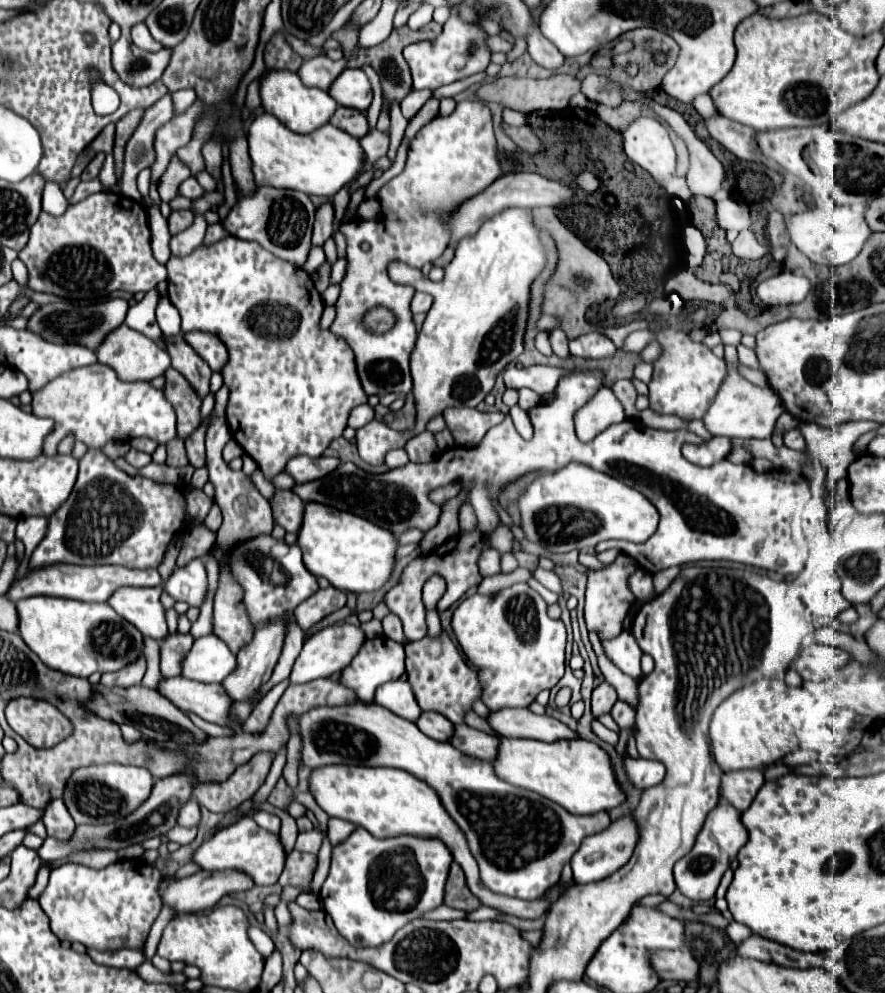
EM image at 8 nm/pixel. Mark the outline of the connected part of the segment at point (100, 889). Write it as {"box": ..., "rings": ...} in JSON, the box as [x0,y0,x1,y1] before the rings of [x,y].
{"box":[39,858,163,952],"rings":[[[141,858],[121,860],[101,870],[81,864],[61,864],[51,870],[47,890],[39,904],[49,916],[51,930],[59,940],[81,942],[99,952],[105,950],[143,950],[149,928],[163,906],[157,886],[161,872]]]}

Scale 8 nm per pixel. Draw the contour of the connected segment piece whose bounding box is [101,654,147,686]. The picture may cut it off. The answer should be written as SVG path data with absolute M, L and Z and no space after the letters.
M141 654L141 658L137 658L129 666L125 666L117 672L105 672L101 682L105 686L135 686L135 684L141 684L145 670L147 670L147 664L145 664L145 656Z

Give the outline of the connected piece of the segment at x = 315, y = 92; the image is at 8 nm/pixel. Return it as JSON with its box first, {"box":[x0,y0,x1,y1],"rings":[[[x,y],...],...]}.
{"box":[259,70,337,134],"rings":[[[267,70],[259,78],[259,92],[263,110],[273,114],[281,124],[285,124],[289,130],[297,134],[309,134],[329,122],[333,116],[333,110],[337,108],[337,102],[321,88],[309,88],[305,86],[299,76],[291,70]]]}

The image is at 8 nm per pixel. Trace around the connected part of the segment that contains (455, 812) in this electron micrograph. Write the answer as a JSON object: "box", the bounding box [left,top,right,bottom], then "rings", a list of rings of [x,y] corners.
{"box":[301,702,611,900],"rings":[[[349,702],[343,706],[317,706],[301,716],[301,764],[309,768],[327,764],[391,766],[427,782],[441,798],[447,814],[463,830],[469,850],[479,864],[481,882],[505,896],[535,900],[561,878],[563,864],[573,858],[583,838],[611,824],[607,812],[575,816],[559,804],[499,780],[491,762],[465,756],[449,742],[437,742],[391,710],[375,702]]]}

